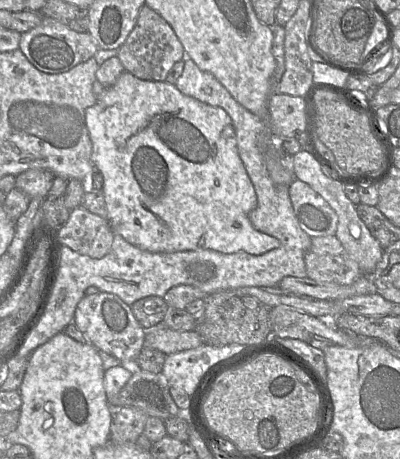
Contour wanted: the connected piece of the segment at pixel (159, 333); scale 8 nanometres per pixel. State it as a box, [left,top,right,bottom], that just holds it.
[144,322,203,355]

